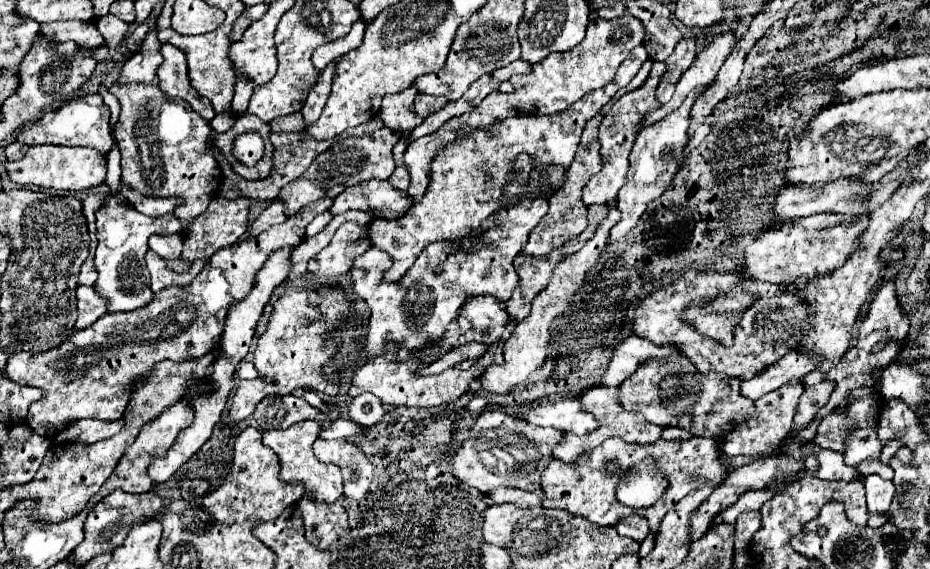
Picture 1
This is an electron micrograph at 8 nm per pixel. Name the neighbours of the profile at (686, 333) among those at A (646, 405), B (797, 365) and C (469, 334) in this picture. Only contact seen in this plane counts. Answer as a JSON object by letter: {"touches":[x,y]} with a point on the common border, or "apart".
{"A":{"touches":[709,373]},"B":{"touches":[768,365]},"C":"apart"}

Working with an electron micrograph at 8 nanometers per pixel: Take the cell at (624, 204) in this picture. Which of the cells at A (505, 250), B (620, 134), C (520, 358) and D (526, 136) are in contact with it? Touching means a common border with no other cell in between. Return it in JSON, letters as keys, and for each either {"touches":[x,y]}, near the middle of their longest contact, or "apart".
{"A":"apart","B":{"touches":[629,164]},"C":{"touches":[617,222]},"D":"apart"}

